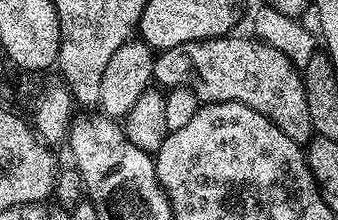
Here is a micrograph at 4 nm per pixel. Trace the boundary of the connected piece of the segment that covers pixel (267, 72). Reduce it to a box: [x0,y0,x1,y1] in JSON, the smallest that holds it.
[152,35,313,145]

